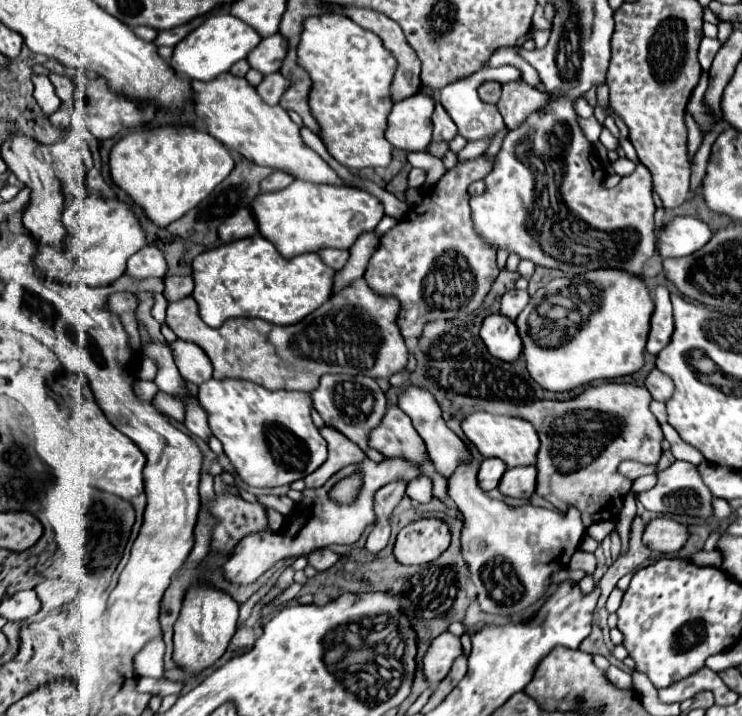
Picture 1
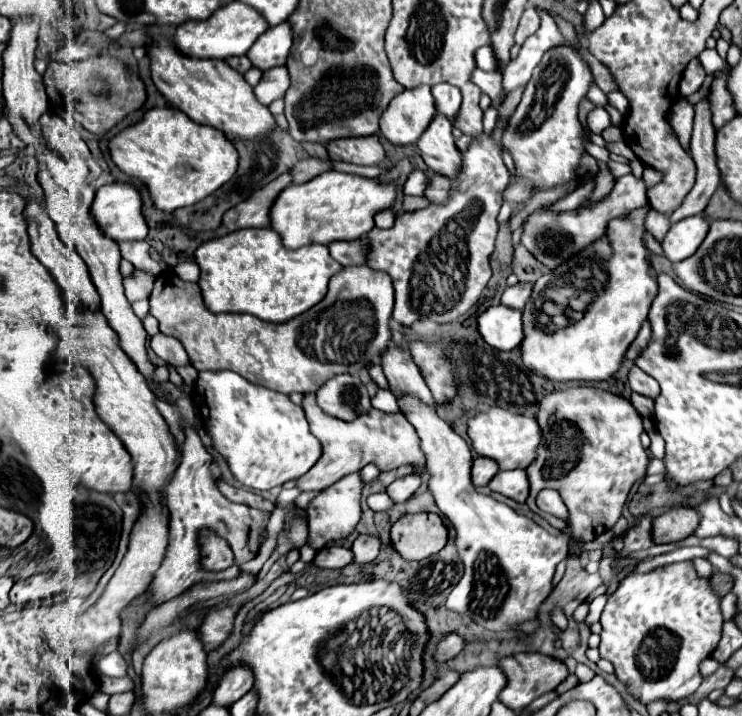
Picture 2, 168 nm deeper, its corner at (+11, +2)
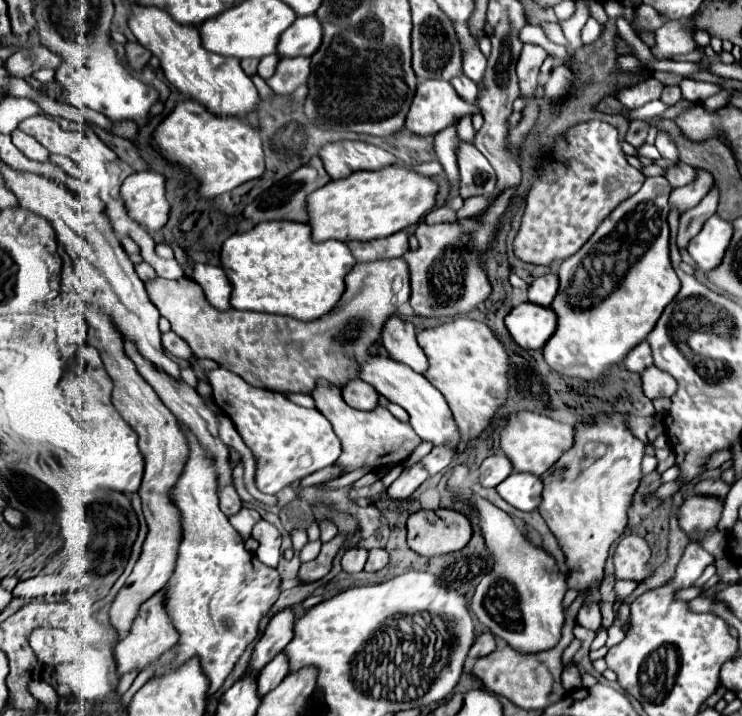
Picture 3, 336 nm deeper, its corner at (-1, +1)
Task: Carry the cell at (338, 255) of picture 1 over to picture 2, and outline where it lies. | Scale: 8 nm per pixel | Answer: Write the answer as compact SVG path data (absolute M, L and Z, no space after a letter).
M366 237L356 241L334 241L328 245L332 257L348 267L348 265L364 265L368 261L368 245L370 241Z

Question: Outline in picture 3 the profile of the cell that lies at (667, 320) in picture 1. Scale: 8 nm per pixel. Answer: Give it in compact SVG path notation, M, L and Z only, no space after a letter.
M640 342L632 354L628 354L622 362L622 366L630 372L644 372L648 366L652 366L652 348L648 348L648 342Z

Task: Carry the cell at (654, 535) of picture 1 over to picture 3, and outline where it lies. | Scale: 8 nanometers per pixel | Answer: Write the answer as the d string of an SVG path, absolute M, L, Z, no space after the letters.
M690 496L678 508L678 524L690 536L714 528L722 514L722 502L710 496Z

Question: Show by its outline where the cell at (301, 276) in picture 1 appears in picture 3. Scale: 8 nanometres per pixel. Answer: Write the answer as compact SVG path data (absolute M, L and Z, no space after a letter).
M260 222L244 234L232 234L222 244L220 262L232 282L232 308L270 312L302 322L316 320L334 308L344 292L344 276L356 264L344 242L314 244L310 226L298 222Z

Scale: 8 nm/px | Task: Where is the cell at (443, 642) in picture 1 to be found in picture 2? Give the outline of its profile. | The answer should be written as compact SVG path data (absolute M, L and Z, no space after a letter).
M450 633L448 637L444 637L444 639L438 643L438 649L436 649L436 655L434 655L434 657L436 657L436 661L444 663L444 661L456 657L456 655L464 649L464 645L466 645L466 641L464 641L460 635Z

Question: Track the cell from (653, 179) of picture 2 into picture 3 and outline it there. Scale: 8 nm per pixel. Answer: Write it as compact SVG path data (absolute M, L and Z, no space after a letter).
M678 162L676 166L666 168L666 174L664 176L668 178L668 182L670 182L672 188L678 188L678 186L686 186L688 182L692 182L694 176L696 176L696 172L694 172L692 166Z

